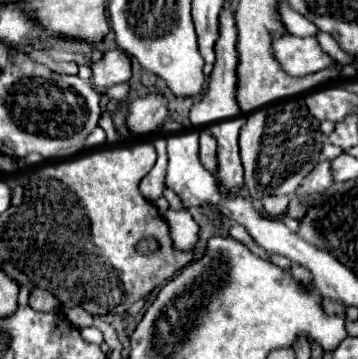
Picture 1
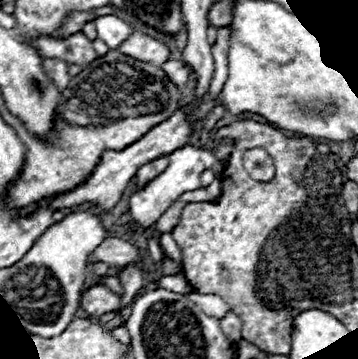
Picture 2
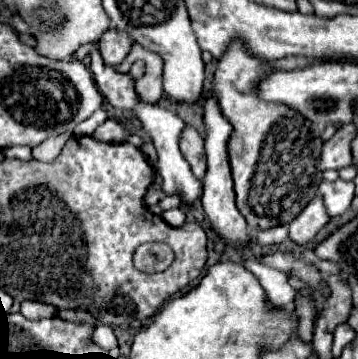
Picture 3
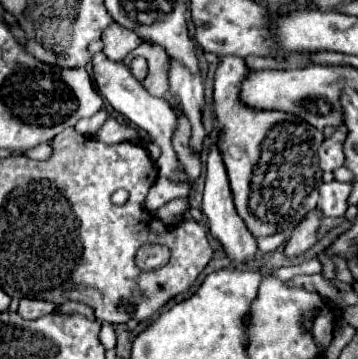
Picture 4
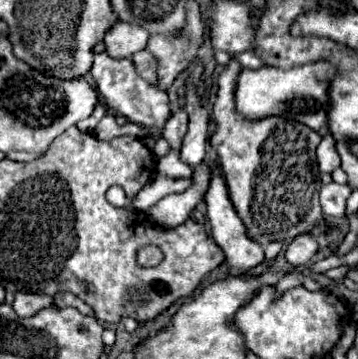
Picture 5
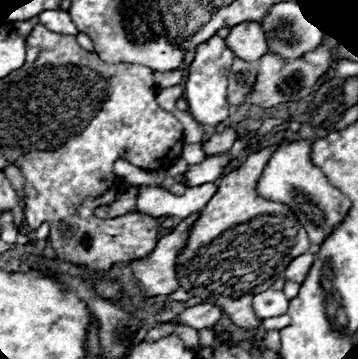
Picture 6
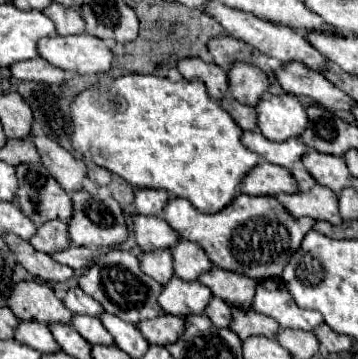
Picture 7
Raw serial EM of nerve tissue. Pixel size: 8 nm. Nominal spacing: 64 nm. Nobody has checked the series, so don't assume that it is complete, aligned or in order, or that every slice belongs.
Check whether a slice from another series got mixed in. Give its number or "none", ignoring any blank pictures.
7

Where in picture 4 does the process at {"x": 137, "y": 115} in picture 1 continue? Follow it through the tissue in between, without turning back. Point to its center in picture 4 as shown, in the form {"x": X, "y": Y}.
{"x": 158, "y": 84}

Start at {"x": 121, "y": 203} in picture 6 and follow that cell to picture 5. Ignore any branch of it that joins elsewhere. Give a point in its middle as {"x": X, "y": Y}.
{"x": 150, "y": 256}

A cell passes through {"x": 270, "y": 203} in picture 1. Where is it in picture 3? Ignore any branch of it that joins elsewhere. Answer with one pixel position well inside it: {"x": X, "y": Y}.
{"x": 268, "y": 238}

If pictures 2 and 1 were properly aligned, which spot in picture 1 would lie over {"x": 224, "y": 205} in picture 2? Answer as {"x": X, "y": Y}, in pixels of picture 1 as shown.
{"x": 130, "y": 191}

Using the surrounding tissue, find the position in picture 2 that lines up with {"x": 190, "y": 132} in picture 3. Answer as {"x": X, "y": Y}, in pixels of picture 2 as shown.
{"x": 132, "y": 193}

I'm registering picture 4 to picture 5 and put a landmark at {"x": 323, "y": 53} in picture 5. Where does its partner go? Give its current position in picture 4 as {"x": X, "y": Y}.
{"x": 326, "y": 58}

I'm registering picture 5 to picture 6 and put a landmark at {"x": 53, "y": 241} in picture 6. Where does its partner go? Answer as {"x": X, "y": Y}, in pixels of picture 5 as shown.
{"x": 137, "y": 315}

